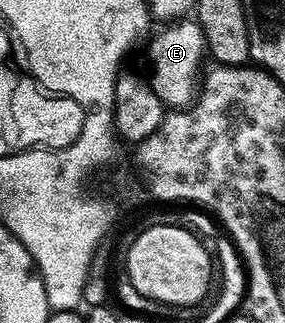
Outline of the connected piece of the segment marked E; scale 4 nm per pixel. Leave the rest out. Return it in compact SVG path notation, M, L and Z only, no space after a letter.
M191 18L172 21L162 28L165 29L152 40L149 48L149 62L152 70L151 74L149 73L149 81L156 96L165 107L181 110L188 107L197 96L199 68L207 52L205 35L200 24Z

